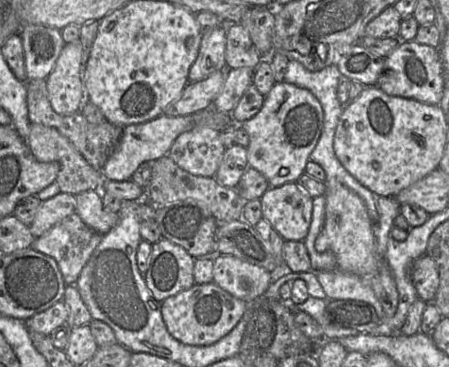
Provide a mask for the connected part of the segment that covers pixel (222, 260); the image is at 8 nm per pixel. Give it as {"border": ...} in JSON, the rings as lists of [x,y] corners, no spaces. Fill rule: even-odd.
{"border":[[[216,254],[212,282],[233,297],[251,303],[267,291],[271,273],[234,256]]]}

